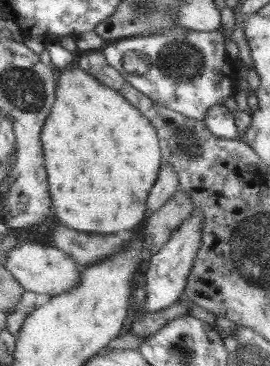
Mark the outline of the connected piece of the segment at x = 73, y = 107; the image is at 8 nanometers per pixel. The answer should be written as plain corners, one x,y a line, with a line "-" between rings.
78,65
66,71
59,71
59,87
57,101
52,110
51,116
47,119
45,128
43,129
44,143
46,143
46,159
48,159
48,171
50,171
50,185
52,185
52,195
54,195
54,203
56,207
60,207
56,213
62,221
68,223
68,227
78,229
78,231
86,231
86,233
100,234
118,234
118,231
124,229
132,230
130,227
140,225
146,217
148,217
149,203
148,195
152,191
152,187
156,185
156,181
160,178
162,166
165,163
165,155
162,151
161,135
158,128
154,127
153,120
148,119
149,116
137,108
122,92
102,83
96,76
91,75

